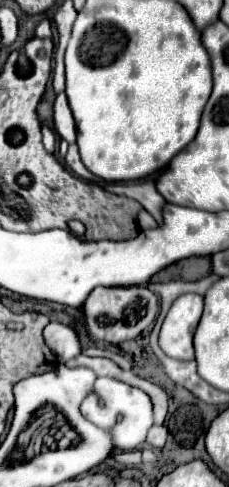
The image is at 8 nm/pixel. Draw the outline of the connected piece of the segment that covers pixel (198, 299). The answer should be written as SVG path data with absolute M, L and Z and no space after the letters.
M197 293L181 295L171 305L159 333L159 345L167 355L183 361L195 357L193 335L203 315L203 305L203 295Z

